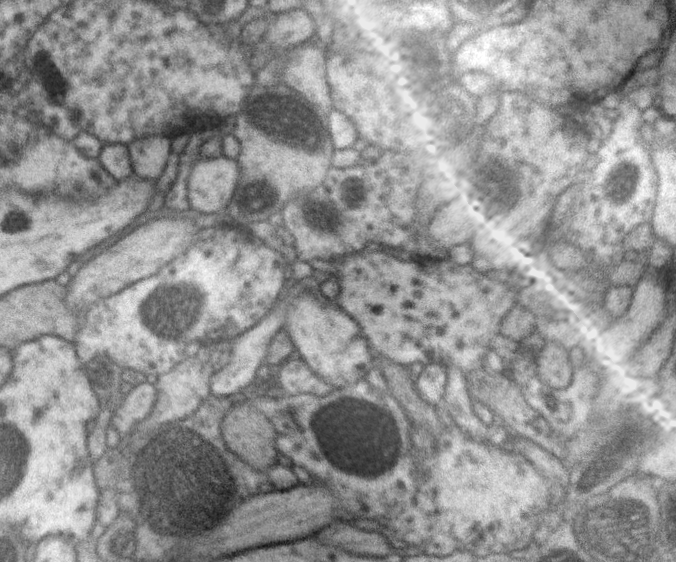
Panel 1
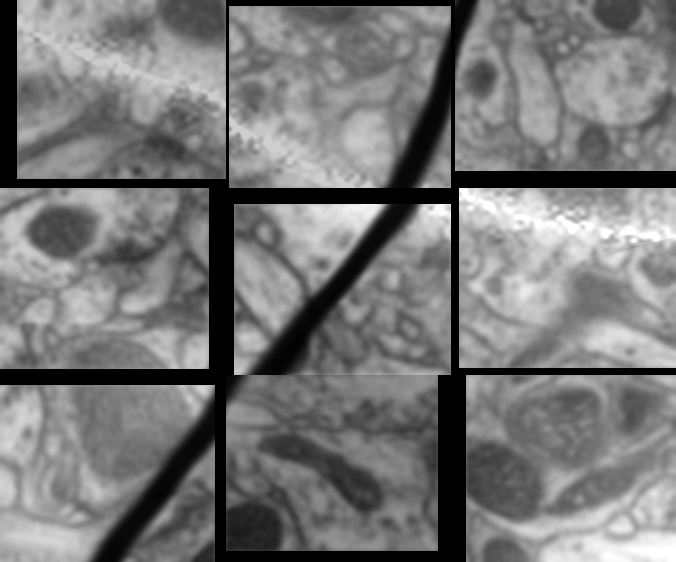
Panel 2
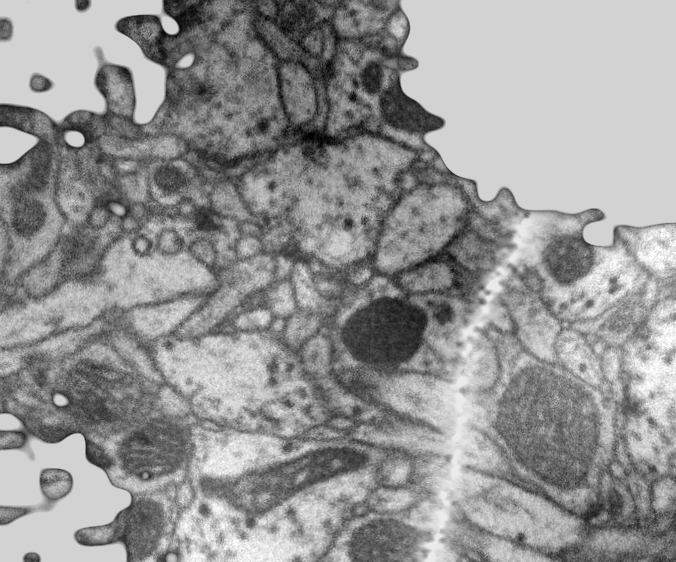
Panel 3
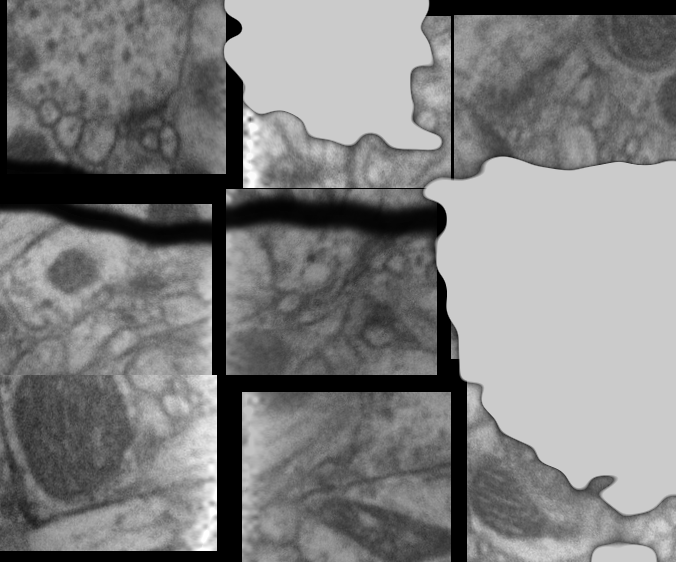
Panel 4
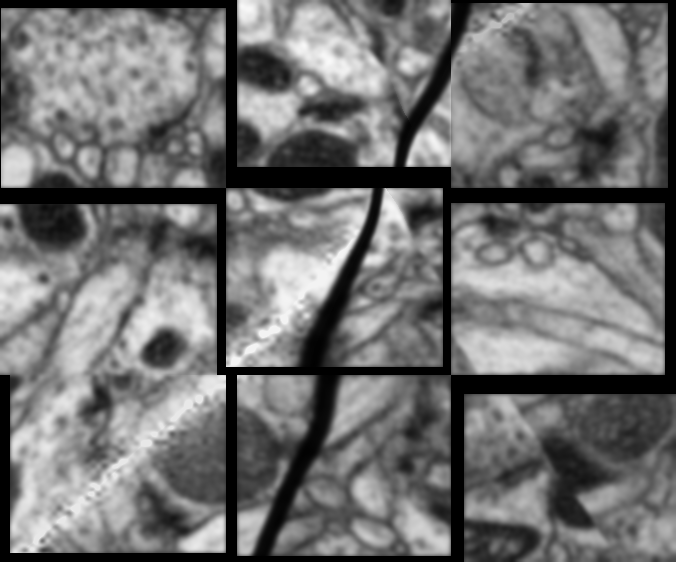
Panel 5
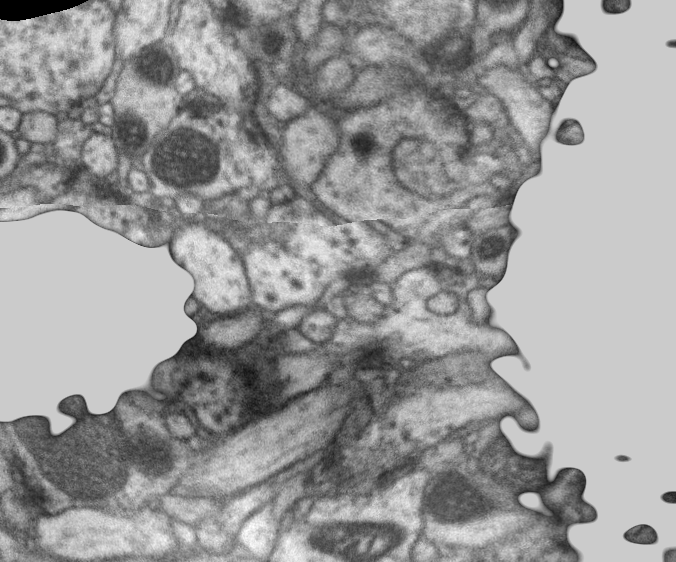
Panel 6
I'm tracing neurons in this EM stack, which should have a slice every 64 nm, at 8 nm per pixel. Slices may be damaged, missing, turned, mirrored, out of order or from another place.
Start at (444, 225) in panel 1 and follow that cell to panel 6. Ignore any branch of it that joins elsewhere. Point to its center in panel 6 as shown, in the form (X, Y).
(308, 142)

